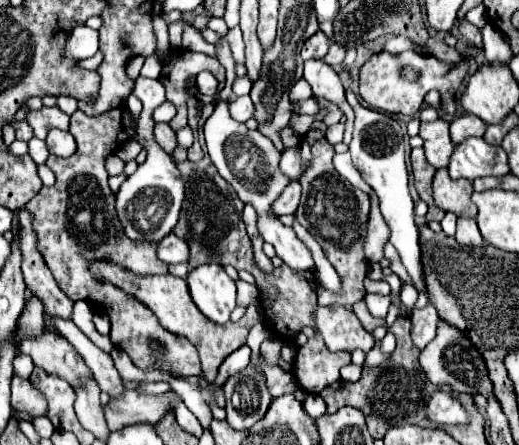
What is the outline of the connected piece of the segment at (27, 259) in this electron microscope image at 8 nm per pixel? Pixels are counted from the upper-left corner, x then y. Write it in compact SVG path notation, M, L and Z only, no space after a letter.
M26 209L18 211L20 215L20 247L22 247L22 273L28 291L36 295L44 303L44 311L48 319L62 317L70 319L72 317L72 307L74 301L64 295L64 291L58 287L56 279L52 277L50 269L46 267L44 259L36 251L36 235L32 231L32 217Z

